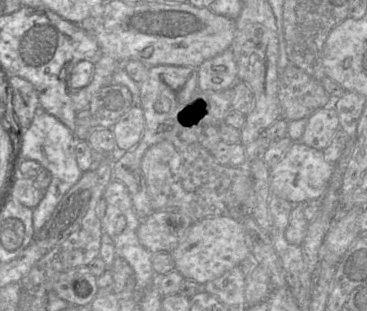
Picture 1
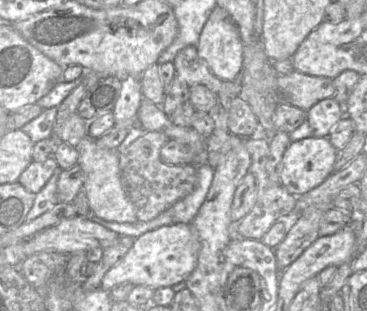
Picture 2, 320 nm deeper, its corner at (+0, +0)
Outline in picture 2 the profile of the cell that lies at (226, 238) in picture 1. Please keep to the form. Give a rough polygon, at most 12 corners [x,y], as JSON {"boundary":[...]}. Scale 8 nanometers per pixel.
{"boundary":[[191,223],[137,237],[101,289],[153,290],[186,281],[197,266]]}

